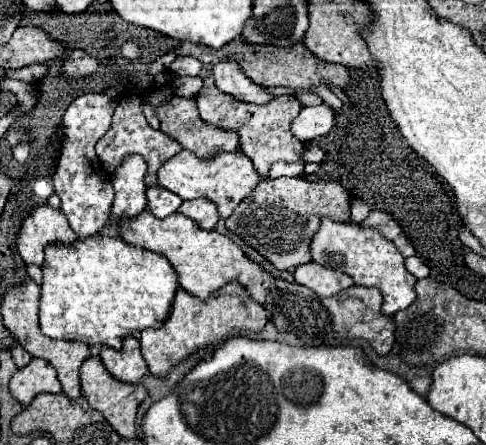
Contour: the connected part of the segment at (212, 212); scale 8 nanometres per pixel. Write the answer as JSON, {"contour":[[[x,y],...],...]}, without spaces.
{"contour":[[[198,198],[198,200],[188,200],[178,208],[180,214],[192,216],[192,220],[202,228],[202,230],[212,230],[214,224],[218,222],[218,212],[216,206],[210,200]]]}

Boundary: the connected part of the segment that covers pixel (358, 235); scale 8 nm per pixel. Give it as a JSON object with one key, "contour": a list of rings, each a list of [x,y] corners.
{"contour":[[[322,218],[320,230],[312,238],[310,250],[314,262],[328,266],[332,270],[348,272],[348,276],[352,276],[356,286],[378,288],[384,298],[382,302],[384,316],[394,316],[396,312],[408,308],[416,300],[416,292],[414,292],[416,278],[404,268],[404,256],[390,240],[386,240],[374,230],[364,230],[354,222],[342,224],[342,222],[332,222],[330,218]]]}

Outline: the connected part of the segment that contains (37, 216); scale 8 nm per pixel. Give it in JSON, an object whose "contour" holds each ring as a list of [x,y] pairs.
{"contour":[[[40,206],[28,220],[18,236],[18,252],[26,264],[42,266],[44,248],[50,244],[72,244],[76,234],[70,228],[66,216],[50,206]]]}

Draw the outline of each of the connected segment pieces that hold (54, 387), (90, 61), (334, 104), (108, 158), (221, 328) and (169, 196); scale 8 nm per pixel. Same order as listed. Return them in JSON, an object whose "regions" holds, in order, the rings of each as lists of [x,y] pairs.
{"regions":[[[[32,358],[32,362],[24,368],[20,368],[12,378],[10,378],[10,394],[28,406],[34,396],[50,392],[50,394],[60,394],[62,386],[58,382],[56,370],[40,358]]],[[[72,50],[62,66],[60,66],[60,72],[64,78],[70,78],[70,80],[78,80],[78,78],[88,78],[92,74],[96,74],[98,70],[98,60],[88,56],[84,50]]],[[[314,88],[314,92],[320,94],[320,98],[322,98],[322,100],[332,108],[332,110],[336,110],[336,112],[342,110],[342,100],[340,100],[334,92],[330,92],[328,88]]],[[[136,96],[124,98],[112,116],[112,124],[108,128],[108,132],[96,142],[96,156],[102,162],[104,170],[114,176],[114,172],[122,166],[122,162],[126,160],[126,156],[130,154],[140,154],[146,164],[148,164],[148,172],[146,172],[146,186],[158,186],[158,170],[162,164],[166,164],[172,156],[176,156],[182,150],[182,146],[176,140],[170,140],[164,132],[154,130],[148,126],[144,112],[142,112],[142,100]]],[[[226,284],[222,292],[212,296],[208,302],[198,302],[194,296],[188,296],[182,288],[176,292],[170,318],[164,322],[160,330],[148,328],[140,334],[142,356],[148,362],[148,370],[156,378],[166,378],[168,372],[178,366],[182,360],[192,356],[196,350],[220,344],[226,336],[232,336],[234,330],[262,330],[268,322],[268,314],[260,304],[256,304],[240,284]]],[[[148,188],[148,208],[156,218],[166,218],[182,204],[180,196],[164,188]]]]}

